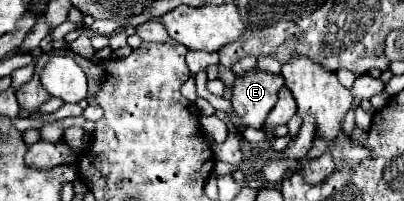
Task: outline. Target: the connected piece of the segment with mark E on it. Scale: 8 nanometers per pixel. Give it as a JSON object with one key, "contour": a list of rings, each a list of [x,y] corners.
{"contour":[[[258,68],[236,76],[230,100],[236,114],[246,122],[246,126],[260,128],[266,122],[268,112],[278,102],[278,90],[282,84],[282,74],[264,72]]]}

